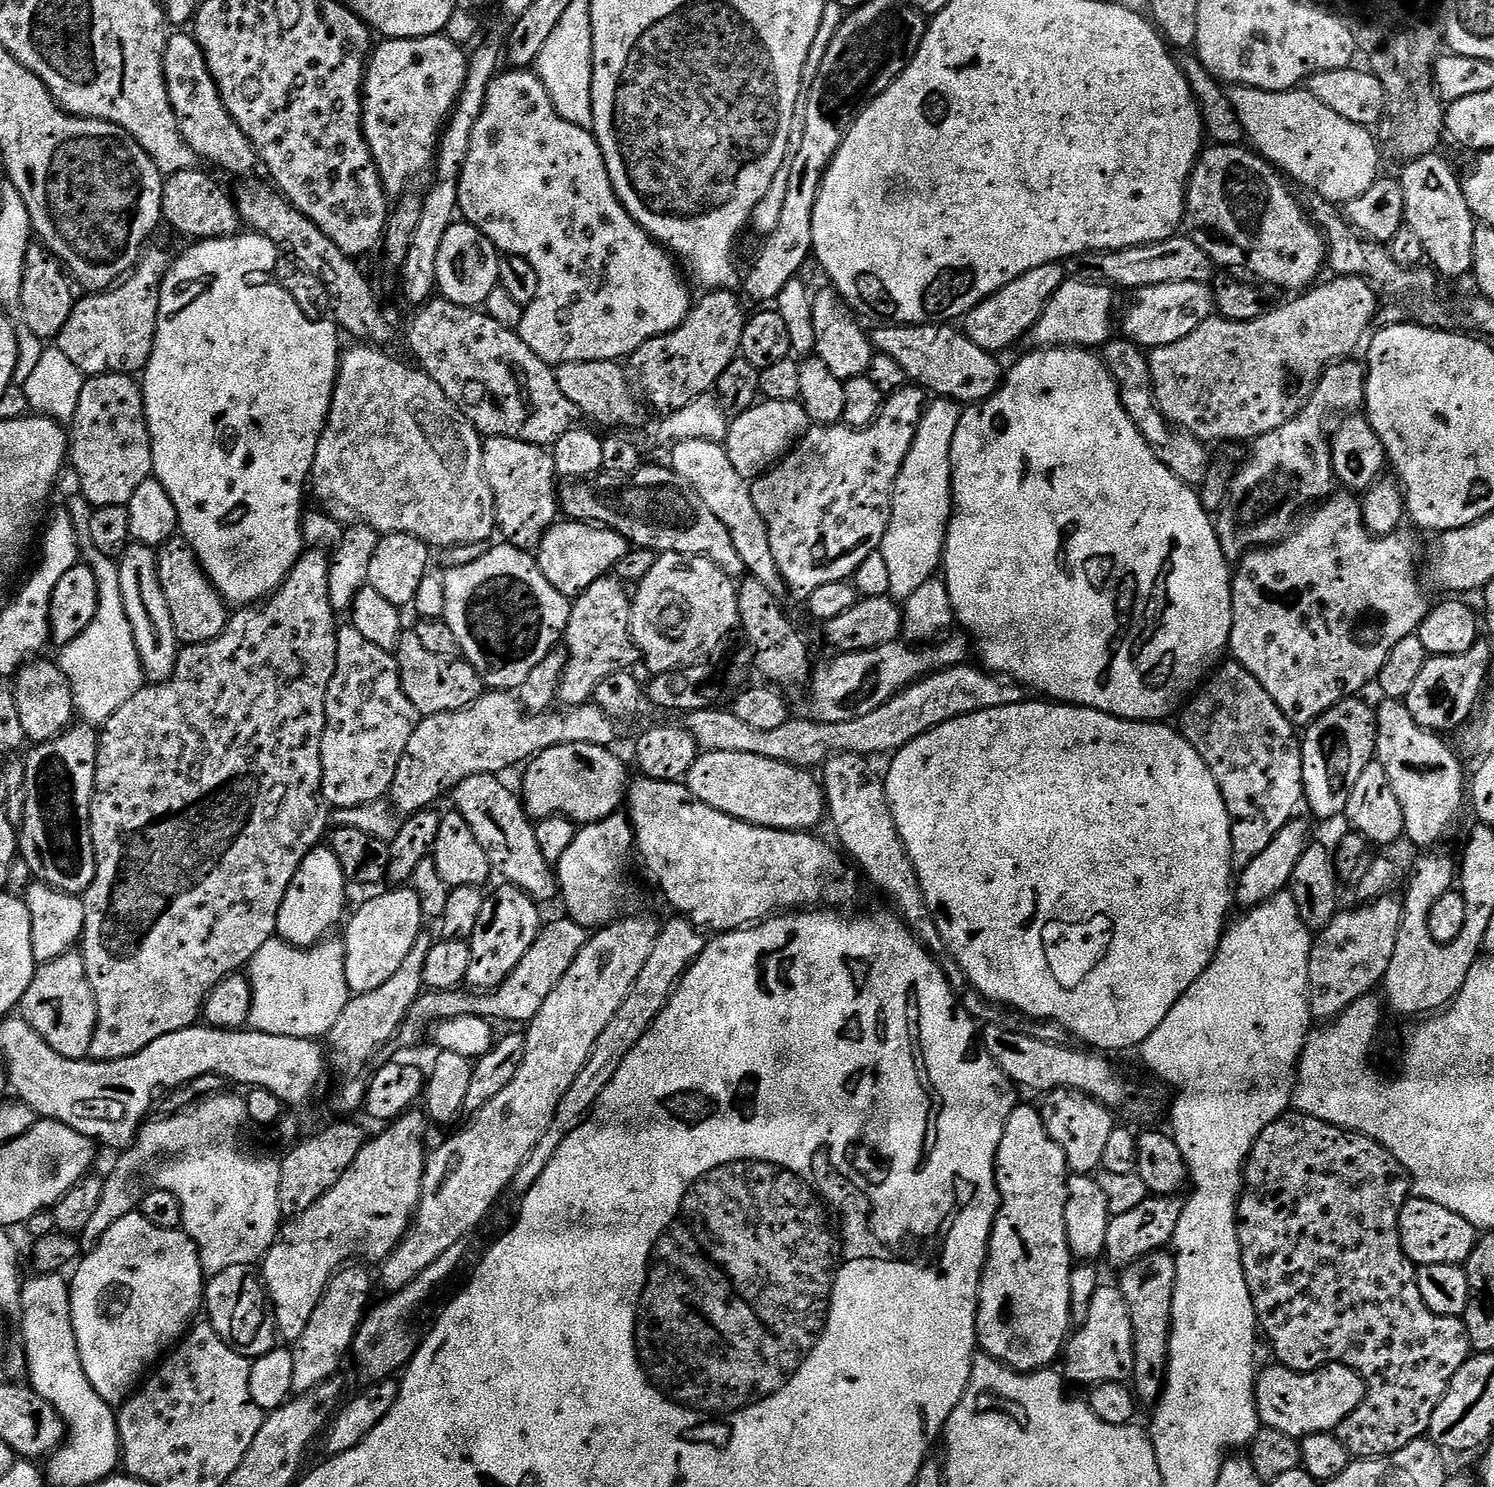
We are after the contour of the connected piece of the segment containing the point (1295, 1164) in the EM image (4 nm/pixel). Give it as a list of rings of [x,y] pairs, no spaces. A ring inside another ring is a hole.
[[[1289,1111],[1283,1118],[1275,1120],[1254,1142],[1248,1160],[1244,1163],[1244,1175],[1240,1189],[1240,1204],[1236,1208],[1238,1242],[1242,1254],[1242,1266],[1246,1274],[1246,1286],[1254,1302],[1256,1322],[1261,1333],[1268,1335],[1272,1343],[1272,1352],[1277,1361],[1295,1372],[1312,1372],[1317,1366],[1326,1364],[1345,1364],[1350,1366],[1364,1379],[1364,1401],[1336,1427],[1335,1435],[1342,1446],[1346,1446],[1349,1457],[1357,1460],[1377,1460],[1380,1456],[1389,1456],[1402,1446],[1421,1439],[1430,1426],[1430,1418],[1442,1402],[1454,1374],[1472,1352],[1472,1343],[1466,1334],[1466,1326],[1459,1316],[1439,1316],[1434,1314],[1422,1302],[1422,1293],[1416,1281],[1417,1265],[1404,1253],[1400,1244],[1400,1211],[1410,1199],[1410,1177],[1401,1164],[1376,1140],[1362,1136],[1358,1132],[1335,1128],[1333,1124],[1322,1122],[1303,1112]]]

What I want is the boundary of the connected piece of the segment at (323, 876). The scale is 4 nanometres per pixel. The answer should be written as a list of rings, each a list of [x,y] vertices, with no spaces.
[[[317,846],[302,858],[290,886],[286,890],[286,898],[282,898],[282,906],[278,910],[276,936],[292,944],[296,948],[310,948],[319,944],[329,935],[328,932],[344,916],[344,895],[349,885],[342,874],[342,866],[338,866],[338,858],[334,858],[331,847]]]

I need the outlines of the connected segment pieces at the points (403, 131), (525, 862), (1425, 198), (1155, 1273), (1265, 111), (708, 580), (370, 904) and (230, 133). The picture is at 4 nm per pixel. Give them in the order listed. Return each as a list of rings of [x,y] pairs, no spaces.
[[[445,34],[413,40],[384,38],[373,47],[362,85],[362,127],[372,161],[389,197],[399,197],[411,185],[408,184],[411,180],[433,167],[444,126],[468,77],[468,57],[469,53]]]
[[[487,772],[474,774],[466,778],[451,793],[455,811],[470,822],[470,830],[474,830],[474,838],[482,845],[482,850],[492,863],[493,873],[504,875],[503,879],[515,888],[527,892],[533,900],[557,899],[558,880],[554,875],[553,865],[542,858],[542,850],[538,846],[536,825],[524,811],[524,802],[519,795],[516,796],[503,784],[499,775]]]
[[[1440,154],[1423,156],[1403,165],[1398,179],[1404,195],[1404,222],[1407,228],[1418,234],[1427,263],[1441,277],[1465,276],[1472,270],[1474,230],[1477,221],[1464,197],[1461,177],[1440,157]]]
[[[1168,1250],[1151,1252],[1119,1269],[1118,1276],[1118,1287],[1122,1298],[1126,1298],[1134,1334],[1134,1370],[1130,1377],[1134,1395],[1141,1405],[1155,1406],[1164,1393],[1164,1381],[1168,1375],[1168,1347],[1176,1281],[1175,1255]]]
[[[1236,86],[1231,89],[1230,99],[1232,109],[1244,128],[1245,137],[1249,141],[1252,139],[1251,147],[1285,177],[1293,181],[1296,179],[1304,184],[1300,186],[1317,192],[1323,200],[1337,206],[1347,205],[1348,201],[1366,194],[1366,190],[1370,190],[1372,183],[1381,175],[1382,153],[1377,137],[1369,129],[1346,122],[1346,118],[1334,114],[1334,110],[1322,106],[1322,102],[1318,102],[1318,98],[1311,96],[1307,90],[1267,92],[1261,88]]]
[[[657,555],[650,574],[635,588],[631,597],[632,640],[652,674],[703,661],[740,623],[733,577],[701,556]]]
[[[396,886],[393,892],[384,892],[373,900],[368,900],[347,921],[348,929],[342,935],[344,957],[346,958],[346,982],[352,994],[378,990],[378,986],[402,967],[406,954],[414,950],[414,942],[420,936],[426,924],[422,906],[418,902],[418,894],[411,887]]]
[[[180,30],[169,35],[164,51],[164,77],[170,106],[176,115],[178,130],[182,138],[194,150],[201,161],[209,160],[216,168],[224,172],[233,172],[239,178],[247,177],[258,168],[258,157],[250,138],[242,134],[238,122],[230,118],[226,106],[220,97],[220,88],[208,69],[206,58],[198,46],[195,35]]]

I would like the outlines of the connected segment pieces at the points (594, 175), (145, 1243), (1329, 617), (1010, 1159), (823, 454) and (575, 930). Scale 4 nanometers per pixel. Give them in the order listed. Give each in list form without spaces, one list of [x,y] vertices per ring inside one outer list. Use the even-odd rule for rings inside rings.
[[[504,70],[497,74],[489,83],[488,89],[486,90],[486,98],[484,99],[484,109],[482,110],[480,117],[474,122],[474,132],[470,134],[470,154],[466,158],[464,163],[464,169],[460,175],[460,207],[458,209],[459,215],[463,217],[469,224],[473,224],[476,228],[480,229],[480,232],[486,238],[490,238],[490,242],[495,244],[497,249],[501,253],[509,256],[521,256],[526,258],[532,264],[537,266],[536,273],[538,274],[538,294],[532,299],[532,301],[526,305],[524,310],[524,317],[519,326],[520,337],[522,342],[526,342],[526,346],[530,346],[530,350],[534,350],[534,354],[538,354],[540,360],[544,360],[548,364],[553,366],[559,366],[566,362],[594,362],[595,360],[614,360],[617,362],[623,361],[624,359],[631,357],[632,353],[638,350],[638,346],[642,346],[642,342],[646,342],[650,338],[655,336],[661,336],[666,334],[670,330],[674,330],[682,323],[688,316],[688,311],[692,309],[694,303],[694,296],[688,293],[686,285],[680,281],[682,277],[681,269],[678,267],[677,261],[674,259],[671,252],[665,250],[661,245],[657,244],[653,240],[652,236],[642,226],[638,226],[638,222],[634,222],[634,218],[625,210],[620,204],[620,200],[617,198],[615,192],[612,190],[612,183],[610,182],[610,174],[606,170],[606,162],[604,161],[604,155],[602,150],[598,146],[596,137],[592,135],[591,131],[587,128],[579,128],[574,126],[570,122],[566,122],[558,113],[554,110],[554,102],[550,102],[550,94],[546,94],[546,86],[542,86],[539,76],[536,75],[535,71],[532,70]]]
[[[134,1211],[128,1216],[112,1220],[109,1225],[109,1228],[104,1232],[104,1237],[97,1242],[96,1249],[88,1257],[85,1255],[75,1265],[75,1268],[77,1267],[76,1273],[70,1276],[72,1325],[74,1326],[74,1334],[78,1342],[78,1354],[82,1358],[82,1370],[86,1370],[86,1378],[90,1378],[90,1386],[94,1386],[94,1390],[98,1390],[98,1398],[102,1398],[106,1403],[113,1406],[119,1406],[129,1396],[133,1395],[134,1389],[141,1383],[145,1373],[189,1331],[190,1325],[197,1319],[197,1317],[195,1318],[196,1311],[199,1313],[204,1303],[206,1273],[203,1266],[200,1265],[200,1251],[197,1250],[196,1243],[183,1230],[162,1230],[158,1226],[154,1226],[154,1222],[146,1222],[146,1218],[140,1215],[139,1211]]]
[[[1333,494],[1323,501],[1311,513],[1308,524],[1304,524],[1300,529],[1297,527],[1287,538],[1266,548],[1257,548],[1247,552],[1243,560],[1235,565],[1232,578],[1232,639],[1230,641],[1230,652],[1233,652],[1235,663],[1240,664],[1278,702],[1282,714],[1292,724],[1297,726],[1307,726],[1326,710],[1330,710],[1340,700],[1347,700],[1360,694],[1360,691],[1368,683],[1375,681],[1382,670],[1382,662],[1386,662],[1386,654],[1402,642],[1402,638],[1413,635],[1419,629],[1421,622],[1428,617],[1430,607],[1429,601],[1424,601],[1424,592],[1420,589],[1420,584],[1416,581],[1416,540],[1412,536],[1407,536],[1404,530],[1391,532],[1388,536],[1373,536],[1364,525],[1364,516],[1360,513],[1360,502],[1355,495]]]
[[[1021,1103],[1010,1114],[1004,1127],[1002,1142],[998,1146],[996,1155],[996,1189],[1000,1191],[1000,1209],[996,1211],[996,1220],[992,1224],[992,1237],[988,1239],[988,1258],[984,1262],[984,1273],[980,1275],[980,1301],[976,1311],[976,1339],[983,1355],[992,1356],[996,1360],[1015,1368],[1018,1372],[1038,1372],[1057,1363],[1058,1357],[1066,1347],[1066,1341],[1073,1327],[1070,1314],[1070,1274],[1074,1267],[1074,1257],[1068,1239],[1066,1238],[1066,1186],[1068,1185],[1068,1163],[1054,1138],[1046,1130],[1044,1120],[1040,1116],[1040,1108]]]
[[[919,386],[899,388],[897,392],[891,393],[885,399],[882,410],[876,416],[875,422],[870,426],[850,428],[847,424],[841,422],[809,427],[808,431],[800,437],[798,443],[783,460],[773,464],[767,472],[751,481],[754,506],[758,506],[758,514],[762,514],[762,518],[766,518],[766,530],[770,530],[770,550],[774,554],[774,562],[778,562],[780,577],[782,577],[789,589],[792,587],[794,591],[801,592],[801,597],[807,598],[814,590],[818,590],[818,586],[826,586],[826,582],[849,579],[866,562],[866,558],[869,558],[870,554],[880,550],[881,544],[884,543],[884,535],[888,529],[888,523],[892,517],[892,491],[896,485],[902,462],[914,442],[914,434],[918,430],[918,422],[924,414],[925,407],[926,393],[923,388]]]
[[[561,918],[553,924],[545,923],[536,936],[536,940],[526,950],[526,958],[514,966],[511,974],[503,982],[491,990],[481,994],[476,990],[453,990],[451,992],[425,991],[417,996],[410,1006],[408,1019],[400,1025],[399,1039],[412,1044],[424,1032],[424,1027],[435,1026],[442,1020],[449,1020],[455,1016],[482,1016],[489,1021],[513,1020],[520,1026],[527,1025],[529,1020],[542,1010],[542,1002],[550,998],[554,986],[562,982],[562,978],[570,970],[574,958],[584,948],[588,941],[589,933],[582,926],[572,920]]]

